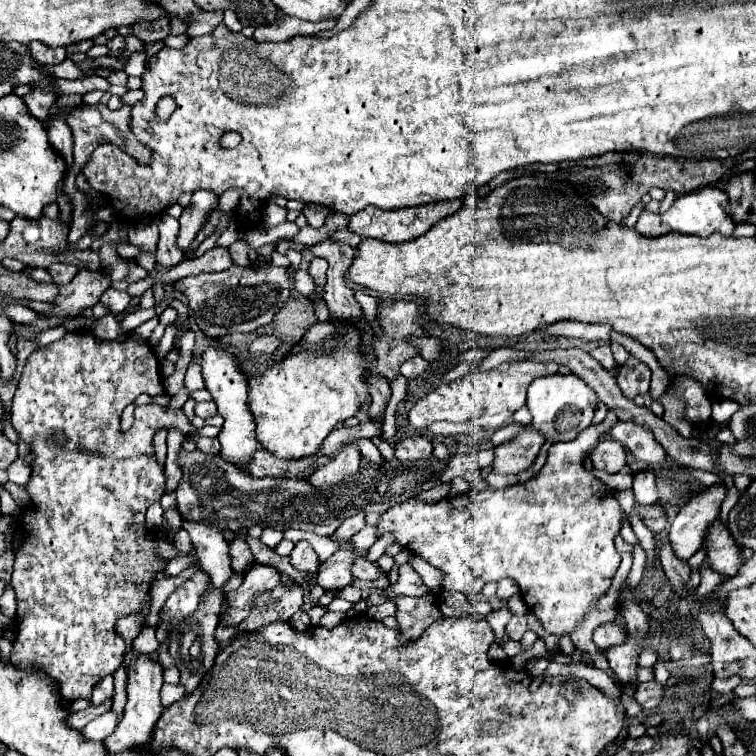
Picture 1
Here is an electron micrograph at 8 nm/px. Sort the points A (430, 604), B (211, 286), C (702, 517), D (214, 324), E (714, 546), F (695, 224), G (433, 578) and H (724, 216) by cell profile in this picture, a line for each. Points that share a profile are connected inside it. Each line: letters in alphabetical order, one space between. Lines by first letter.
A
B D
C
E
F H
G

